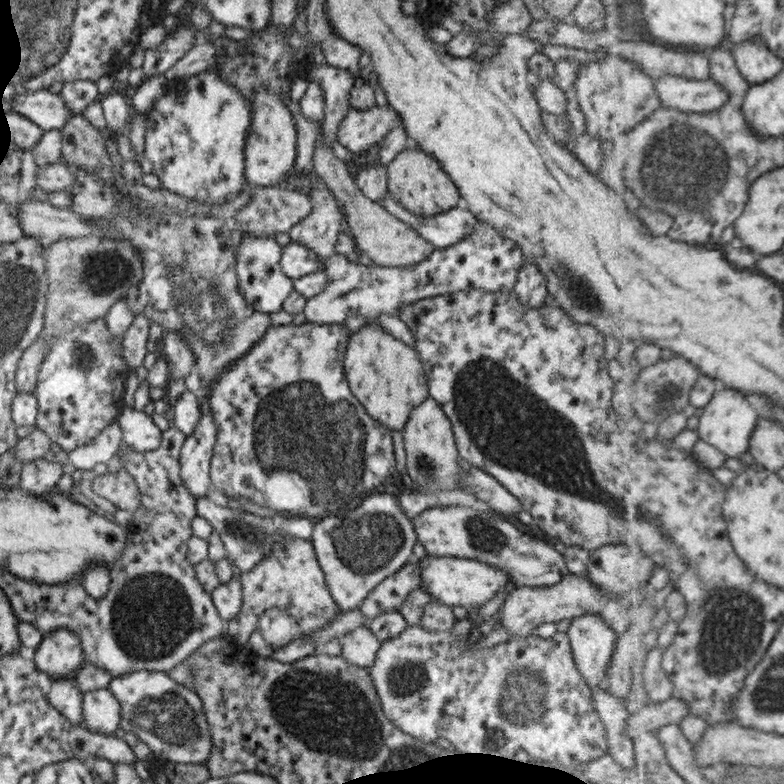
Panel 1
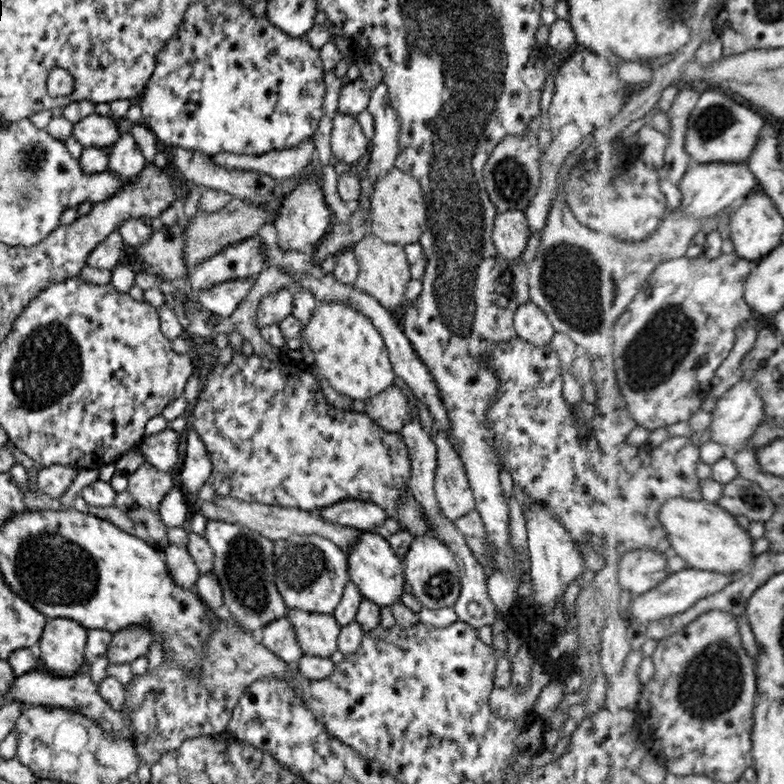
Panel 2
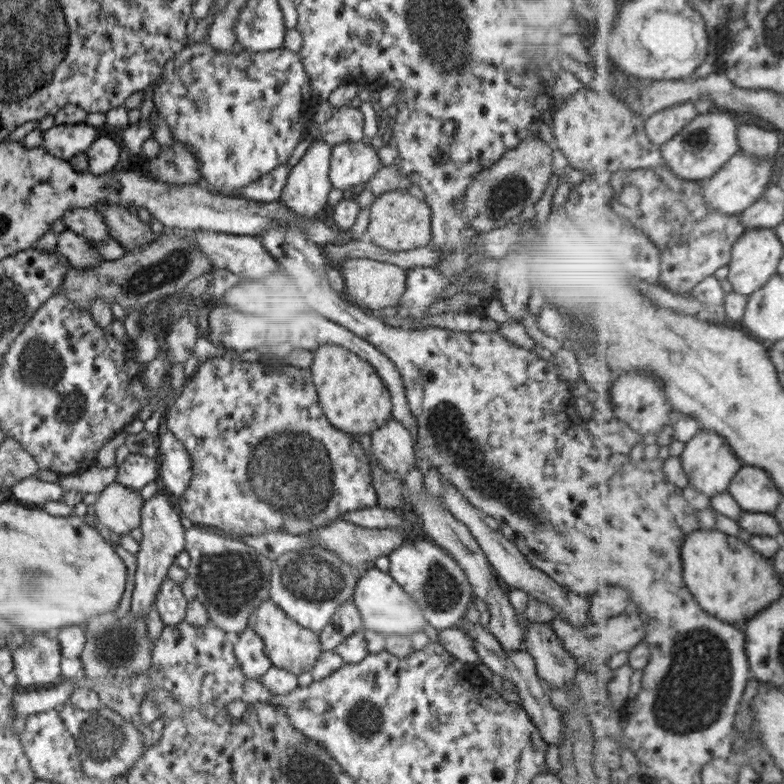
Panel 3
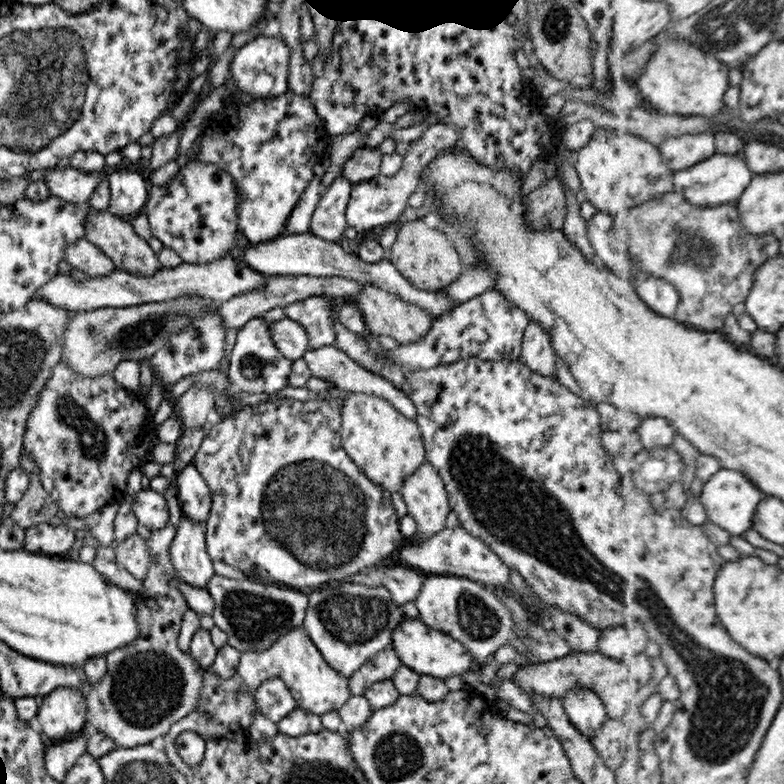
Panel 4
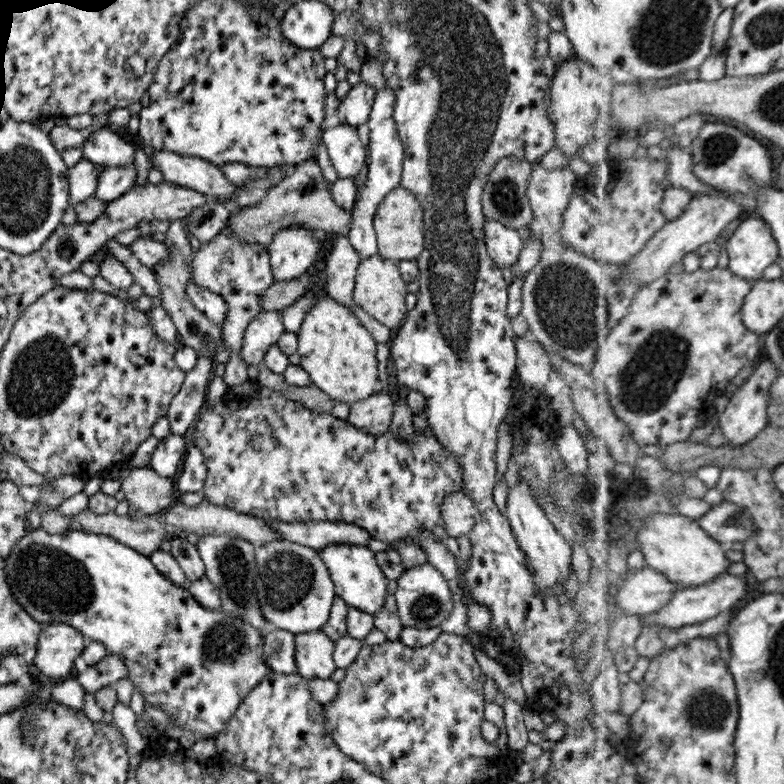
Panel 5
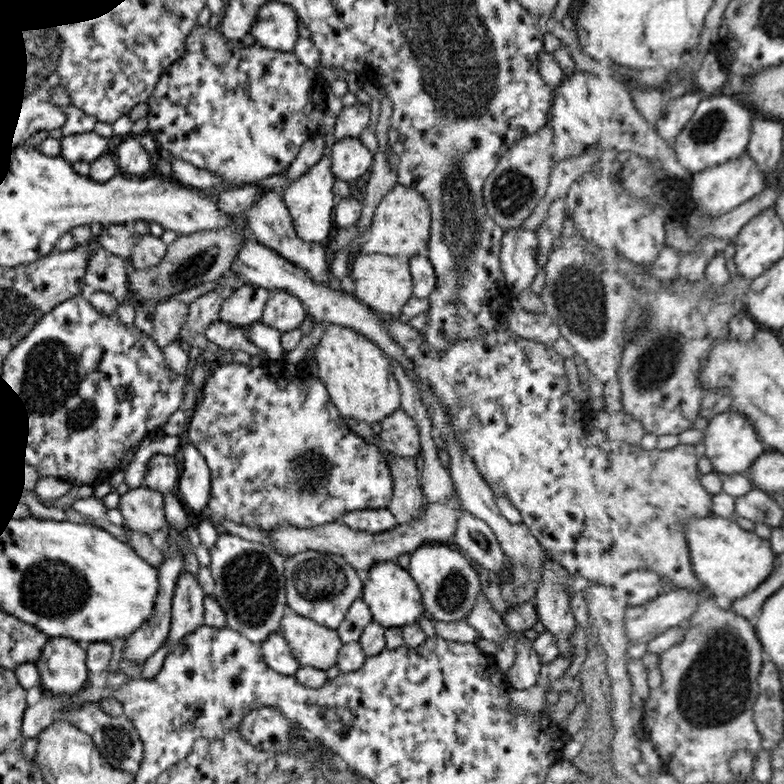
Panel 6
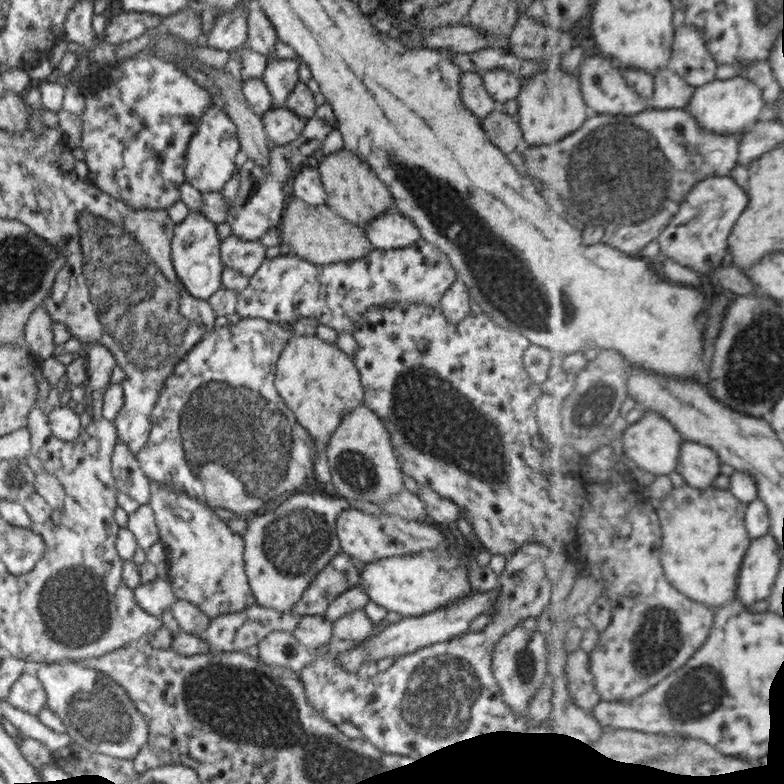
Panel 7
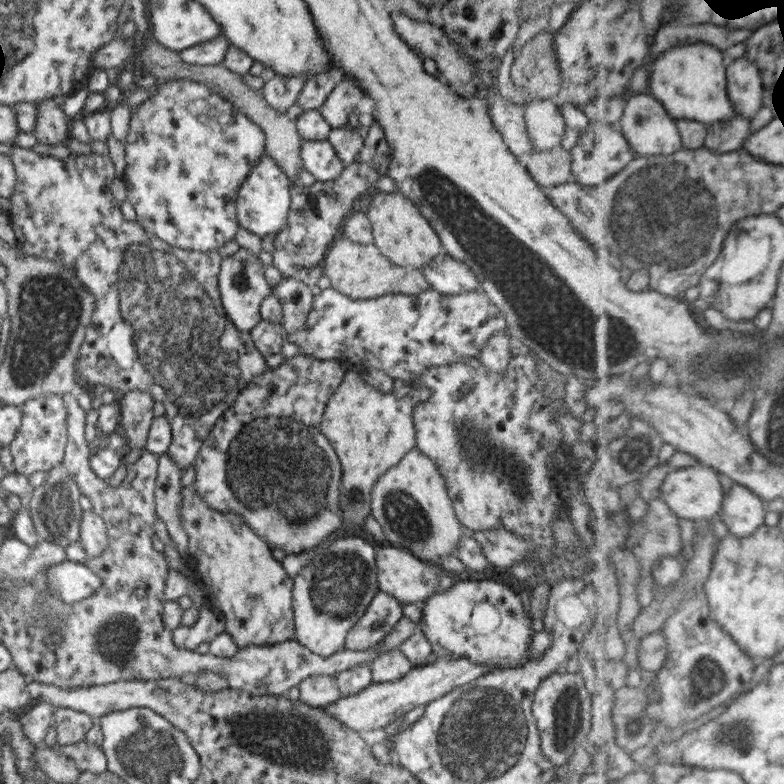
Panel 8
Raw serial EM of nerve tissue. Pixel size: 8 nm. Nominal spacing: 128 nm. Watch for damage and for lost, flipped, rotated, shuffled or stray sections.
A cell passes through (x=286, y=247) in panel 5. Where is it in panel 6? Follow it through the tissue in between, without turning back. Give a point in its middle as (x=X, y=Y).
(x=310, y=200)

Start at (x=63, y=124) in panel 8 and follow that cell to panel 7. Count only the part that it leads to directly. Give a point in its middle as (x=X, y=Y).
(x=11, y=113)

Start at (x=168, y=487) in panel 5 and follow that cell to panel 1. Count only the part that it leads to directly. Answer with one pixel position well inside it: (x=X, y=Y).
(x=121, y=489)

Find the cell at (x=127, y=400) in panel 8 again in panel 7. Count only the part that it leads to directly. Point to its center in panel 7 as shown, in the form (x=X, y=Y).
(x=100, y=362)

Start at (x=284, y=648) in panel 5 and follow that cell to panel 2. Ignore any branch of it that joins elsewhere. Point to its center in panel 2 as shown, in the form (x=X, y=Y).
(x=280, y=638)

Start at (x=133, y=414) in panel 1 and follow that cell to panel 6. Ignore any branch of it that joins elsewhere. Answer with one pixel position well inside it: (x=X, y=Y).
(x=163, y=472)

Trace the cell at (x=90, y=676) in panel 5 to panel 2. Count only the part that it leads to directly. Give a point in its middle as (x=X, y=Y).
(x=130, y=644)

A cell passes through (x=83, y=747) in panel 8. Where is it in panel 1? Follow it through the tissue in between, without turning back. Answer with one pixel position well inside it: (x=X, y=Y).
(x=64, y=694)

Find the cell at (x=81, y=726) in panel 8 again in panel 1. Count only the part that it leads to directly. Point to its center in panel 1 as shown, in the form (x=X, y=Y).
(x=101, y=714)

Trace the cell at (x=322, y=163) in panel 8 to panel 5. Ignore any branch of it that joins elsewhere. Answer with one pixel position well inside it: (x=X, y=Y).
(x=347, y=152)

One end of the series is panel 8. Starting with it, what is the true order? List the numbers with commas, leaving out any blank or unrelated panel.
8, 7, 1, 4, 3, 6, 2, 5

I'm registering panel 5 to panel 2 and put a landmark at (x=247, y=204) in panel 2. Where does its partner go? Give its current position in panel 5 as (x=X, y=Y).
(x=244, y=218)

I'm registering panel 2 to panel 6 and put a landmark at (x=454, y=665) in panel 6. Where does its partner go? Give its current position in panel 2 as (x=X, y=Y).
(x=446, y=651)

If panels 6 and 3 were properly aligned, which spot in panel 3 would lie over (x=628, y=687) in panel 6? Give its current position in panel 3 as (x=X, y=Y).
(x=607, y=696)

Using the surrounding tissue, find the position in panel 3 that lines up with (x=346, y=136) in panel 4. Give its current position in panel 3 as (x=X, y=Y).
(x=327, y=97)

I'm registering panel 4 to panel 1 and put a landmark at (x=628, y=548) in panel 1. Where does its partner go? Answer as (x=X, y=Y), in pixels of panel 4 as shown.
(x=625, y=628)

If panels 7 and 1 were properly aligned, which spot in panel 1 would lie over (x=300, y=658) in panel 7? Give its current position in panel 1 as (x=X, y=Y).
(x=379, y=659)

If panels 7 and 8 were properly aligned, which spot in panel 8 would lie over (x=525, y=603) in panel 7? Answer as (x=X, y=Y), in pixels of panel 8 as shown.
(x=568, y=644)

